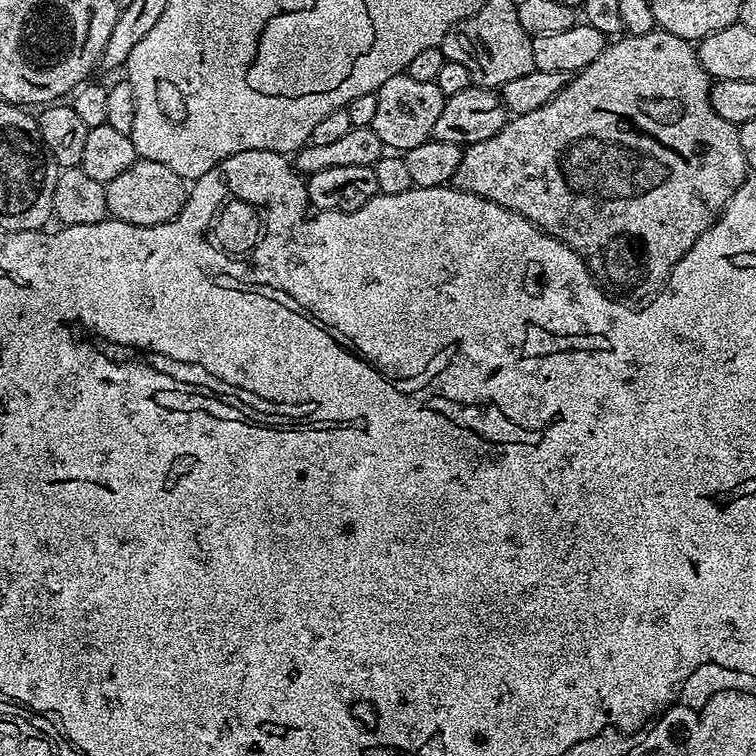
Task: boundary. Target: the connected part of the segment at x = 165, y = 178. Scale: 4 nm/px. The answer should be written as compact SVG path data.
M151 158L137 159L130 170L122 170L104 186L108 215L113 220L121 220L139 228L158 226L170 222L181 212L188 201L189 185L168 164L154 162Z

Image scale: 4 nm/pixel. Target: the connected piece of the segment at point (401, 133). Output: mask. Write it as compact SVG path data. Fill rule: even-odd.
M406 74L390 78L390 82L379 85L375 91L378 107L374 114L372 129L378 138L382 138L385 149L403 154L422 146L422 142L432 139L434 122L442 114L446 97L438 90L436 82L417 82Z

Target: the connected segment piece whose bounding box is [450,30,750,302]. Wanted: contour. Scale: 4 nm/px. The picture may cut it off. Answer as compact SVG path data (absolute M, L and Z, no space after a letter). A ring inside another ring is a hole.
M663 30L637 36L621 35L613 39L605 47L603 54L590 62L590 66L583 68L575 78L569 79L568 85L553 100L546 102L546 106L530 110L530 114L525 116L513 115L504 129L494 134L494 138L467 145L462 162L458 164L458 170L450 182L451 187L478 194L478 198L486 198L506 210L522 214L522 218L573 248L601 285L607 286L613 293L621 292L622 295L629 296L624 297L629 301L647 301L661 292L674 266L678 266L678 262L694 246L694 242L698 242L698 238L706 234L708 227L720 219L725 206L744 185L750 172L742 154L740 129L737 125L726 122L726 118L716 112L712 105L712 85L713 81L700 61L699 51L689 41Z

